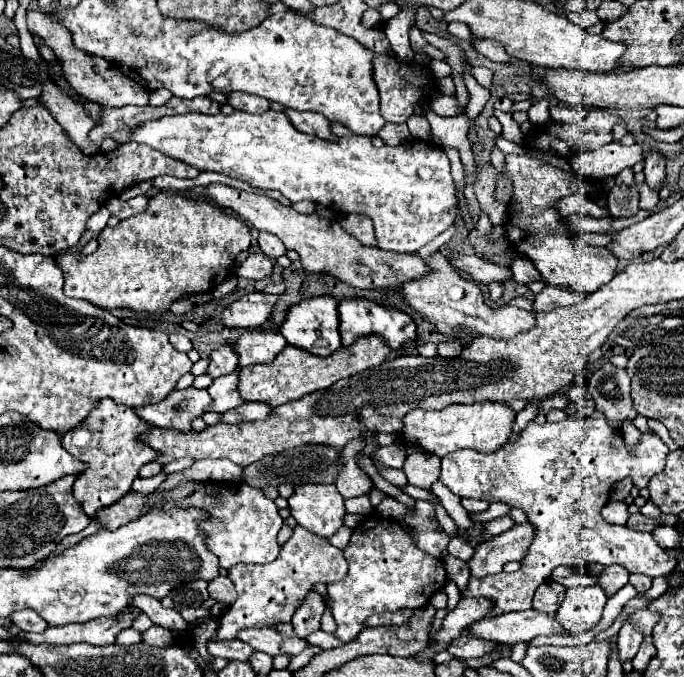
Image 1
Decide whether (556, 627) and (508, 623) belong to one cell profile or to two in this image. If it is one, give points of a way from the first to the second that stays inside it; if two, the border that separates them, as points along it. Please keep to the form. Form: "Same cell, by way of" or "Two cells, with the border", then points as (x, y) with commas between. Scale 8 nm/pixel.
Same cell, by way of (519, 620)

